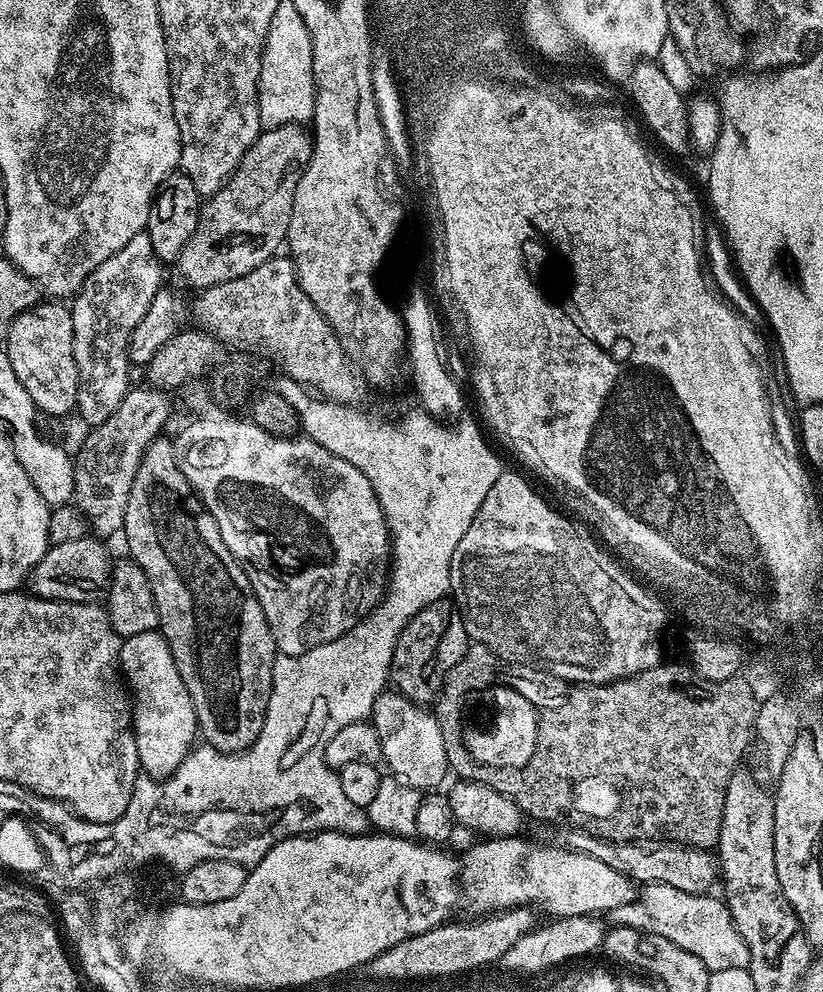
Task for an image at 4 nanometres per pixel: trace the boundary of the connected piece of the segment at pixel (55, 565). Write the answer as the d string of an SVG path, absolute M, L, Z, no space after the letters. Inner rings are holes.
M86 535L76 542L51 545L48 553L34 566L30 577L31 595L41 600L66 600L69 604L95 604L105 599L109 590L114 565L105 545Z

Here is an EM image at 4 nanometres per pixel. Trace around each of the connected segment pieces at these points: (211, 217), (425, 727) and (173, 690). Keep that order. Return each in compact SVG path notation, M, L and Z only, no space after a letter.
M301 125L261 131L235 174L203 201L200 224L174 265L181 278L195 290L203 290L242 278L277 255L287 241L294 194L311 157L312 137Z
M386 690L374 702L370 722L378 730L378 738L382 742L383 763L388 764L387 771L402 783L419 790L439 789L440 783L450 773L446 742L442 738L442 726L438 722L435 711L429 710L423 704L416 704L410 698L395 690Z
M155 630L125 639L120 646L120 671L130 689L132 733L136 736L140 767L153 778L172 776L174 770L178 770L178 766L197 743L198 729L194 702L190 702L190 690L186 690L186 682L182 680L182 674L178 672L174 654L170 654L170 646L164 635Z

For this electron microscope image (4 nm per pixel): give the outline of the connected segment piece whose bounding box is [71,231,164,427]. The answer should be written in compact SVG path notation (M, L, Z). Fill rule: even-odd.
M142 231L93 272L73 299L74 356L79 374L76 412L87 427L96 427L108 420L128 392L132 382L129 340L134 327L142 322L154 298L163 289L162 270L163 263L154 254L147 231Z

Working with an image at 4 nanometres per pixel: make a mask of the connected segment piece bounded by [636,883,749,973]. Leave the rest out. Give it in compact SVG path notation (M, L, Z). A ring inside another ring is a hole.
M662 883L647 884L639 891L637 899L640 908L652 908L652 912L644 912L644 924L636 920L636 929L668 938L695 957L702 958L703 964L712 973L747 968L749 951L746 942L733 924L728 905L723 899L714 897L712 894L692 895ZM648 916L656 916L656 920L648 920Z

